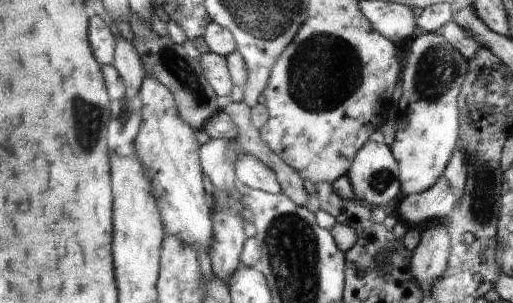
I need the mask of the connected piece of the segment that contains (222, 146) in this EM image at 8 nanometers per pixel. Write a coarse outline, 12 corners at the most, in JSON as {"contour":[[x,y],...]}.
{"contour":[[212,139],[199,150],[203,174],[223,193],[236,189],[234,142]]}

